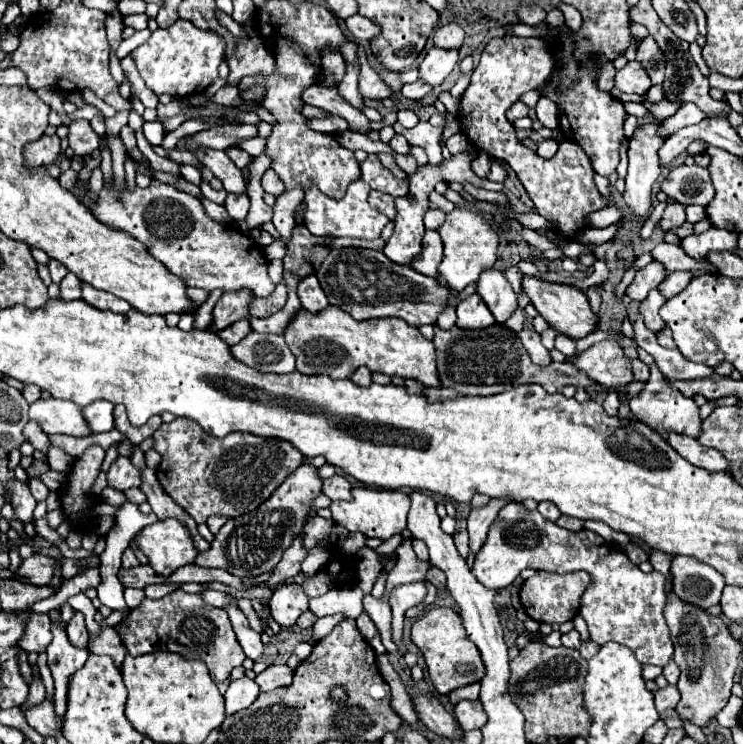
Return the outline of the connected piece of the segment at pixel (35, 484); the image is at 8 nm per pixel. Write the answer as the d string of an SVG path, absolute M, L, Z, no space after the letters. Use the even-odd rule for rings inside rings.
M38 477L30 481L30 491L32 491L32 495L36 497L36 501L44 501L44 499L48 497L48 493L50 493L48 487L46 487Z

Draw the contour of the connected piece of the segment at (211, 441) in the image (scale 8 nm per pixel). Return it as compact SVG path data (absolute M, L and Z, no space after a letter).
M188 417L162 423L152 439L154 449L162 455L162 463L156 469L160 485L196 523L204 523L210 515L238 517L256 509L304 459L288 441L278 441L276 445L276 439L252 437L250 433L230 433L218 439L204 433L204 429Z

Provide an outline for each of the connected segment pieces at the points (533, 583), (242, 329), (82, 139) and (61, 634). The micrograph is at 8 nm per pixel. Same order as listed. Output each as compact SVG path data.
M538 571L534 577L526 579L522 589L520 589L520 601L526 609L526 613L538 621L538 623L564 623L576 617L580 599L586 591L586 587L592 583L592 577L584 571L574 571L574 573L548 573L548 571Z
M244 317L244 319L232 323L230 327L226 327L224 331L220 331L218 337L220 337L222 341L228 341L228 345L236 345L236 343L242 341L250 331L252 331L252 327L250 327L250 319Z
M74 119L68 125L68 129L70 129L70 133L68 133L70 147L74 149L74 153L78 157L84 157L84 155L92 153L94 149L98 149L100 137L94 133L94 129L90 127L90 123L86 119Z
M52 623L52 635L54 639L48 647L48 667L54 677L54 713L62 719L66 713L68 677L84 667L88 651L70 645L66 631L56 623Z

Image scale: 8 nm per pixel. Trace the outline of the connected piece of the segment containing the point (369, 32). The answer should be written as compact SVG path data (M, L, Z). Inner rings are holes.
M352 15L344 23L346 23L348 31L360 41L372 41L374 37L380 35L380 27L362 15Z

